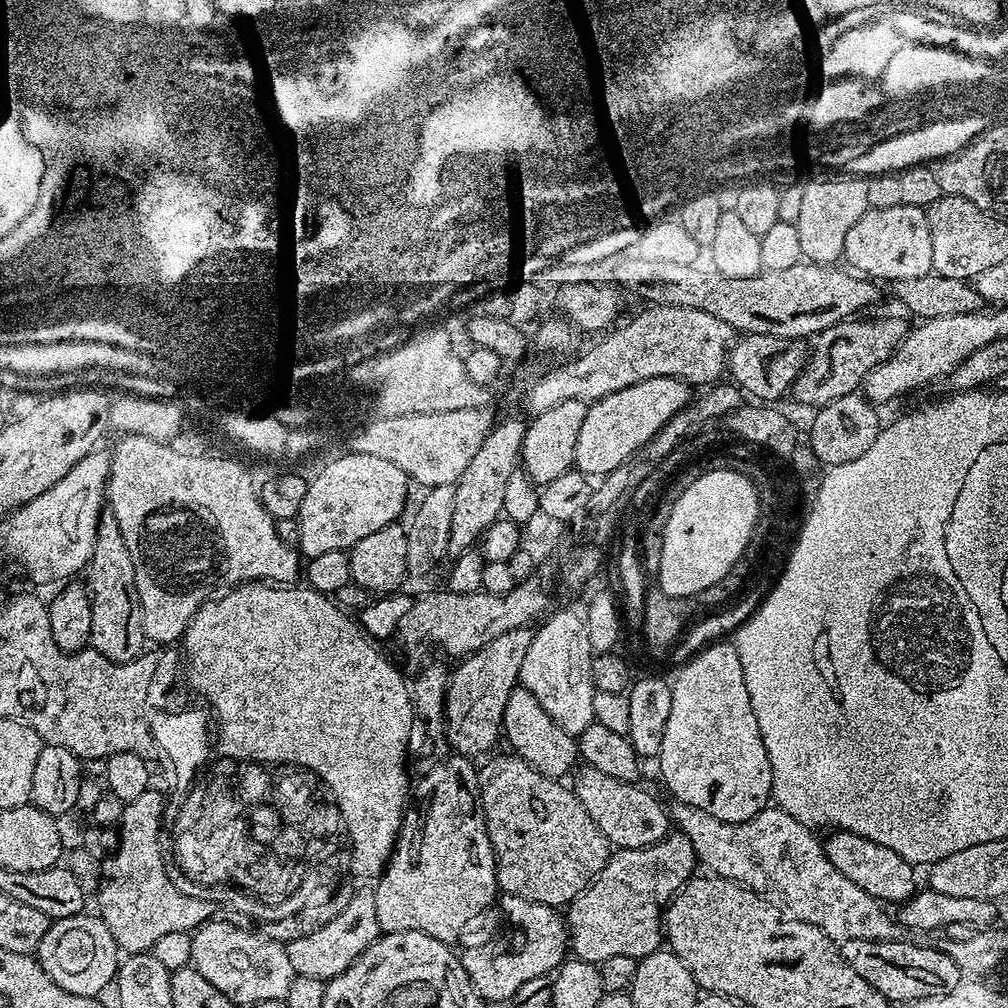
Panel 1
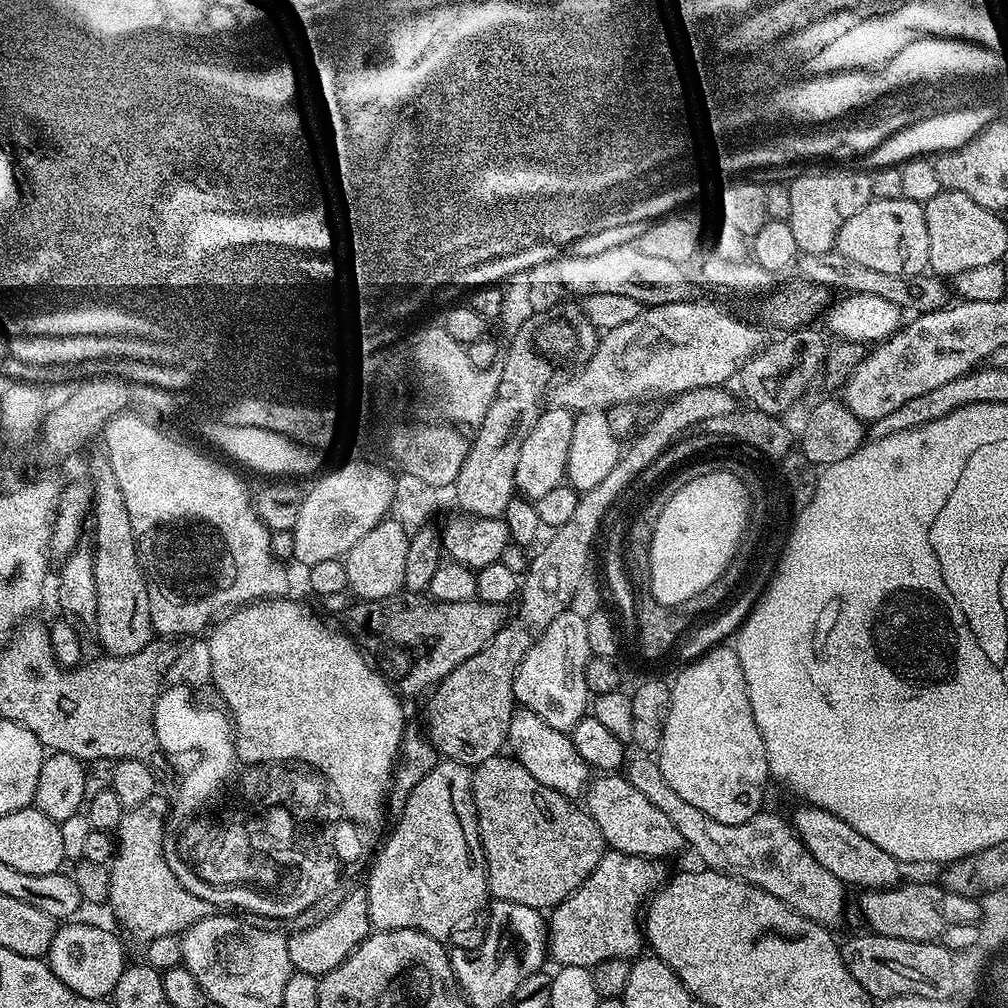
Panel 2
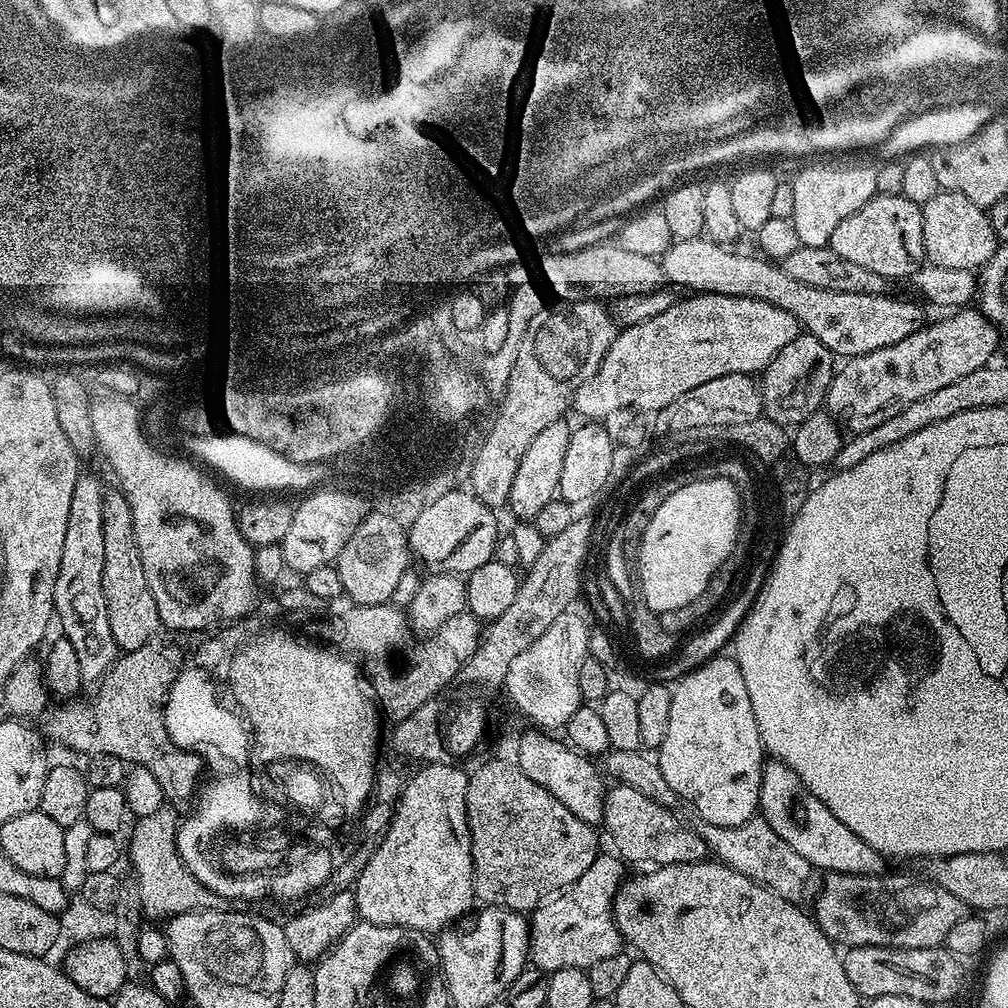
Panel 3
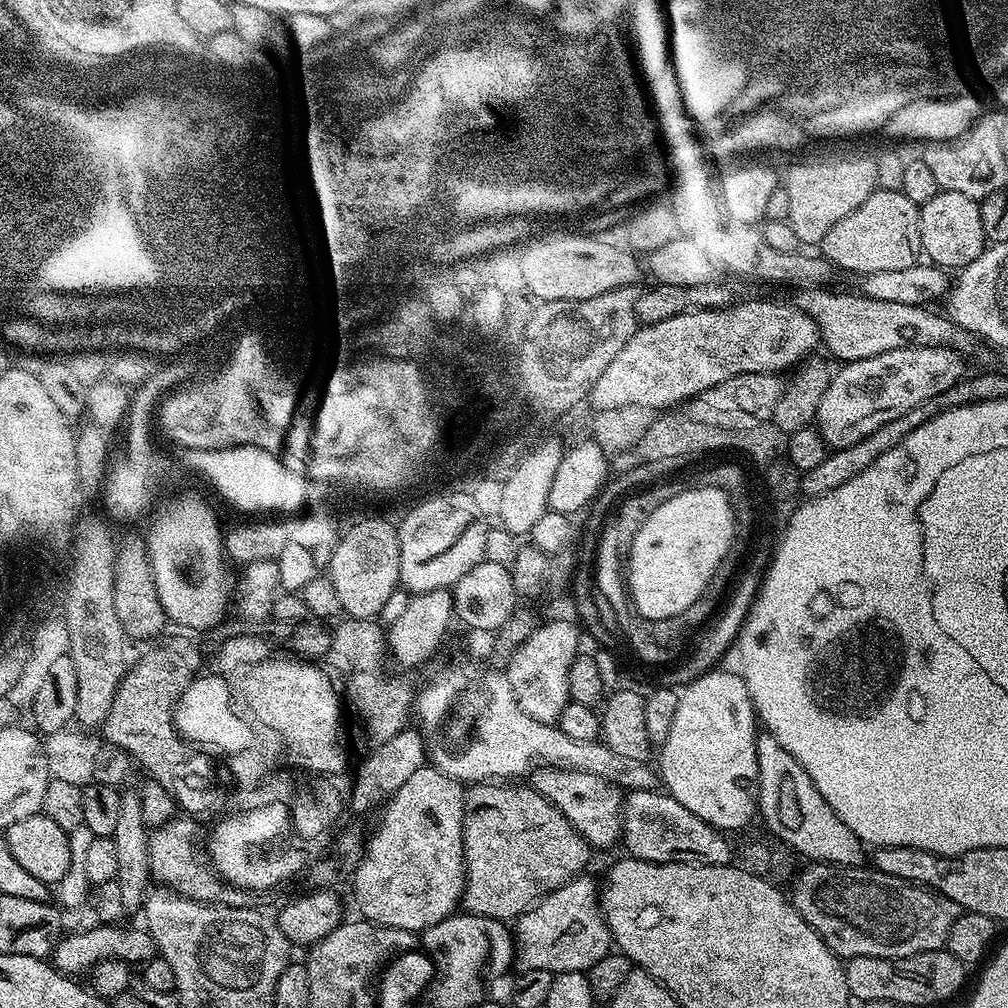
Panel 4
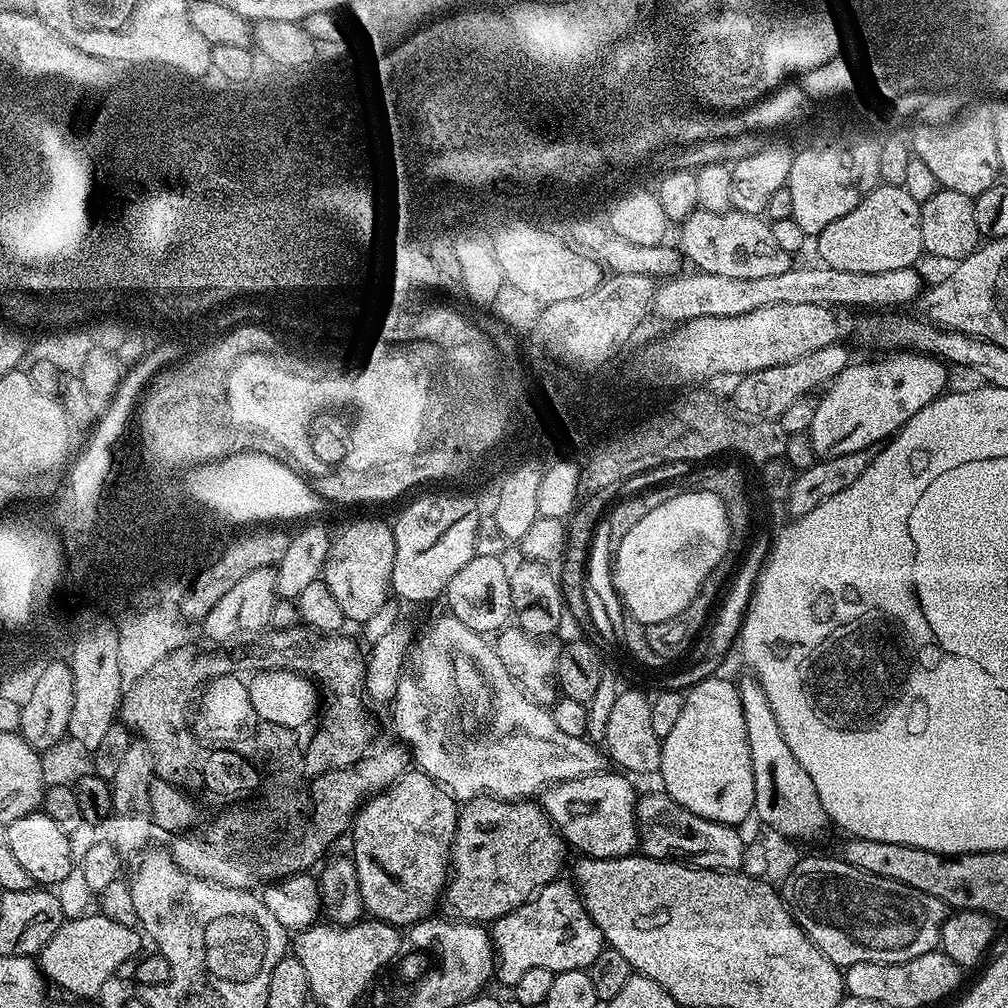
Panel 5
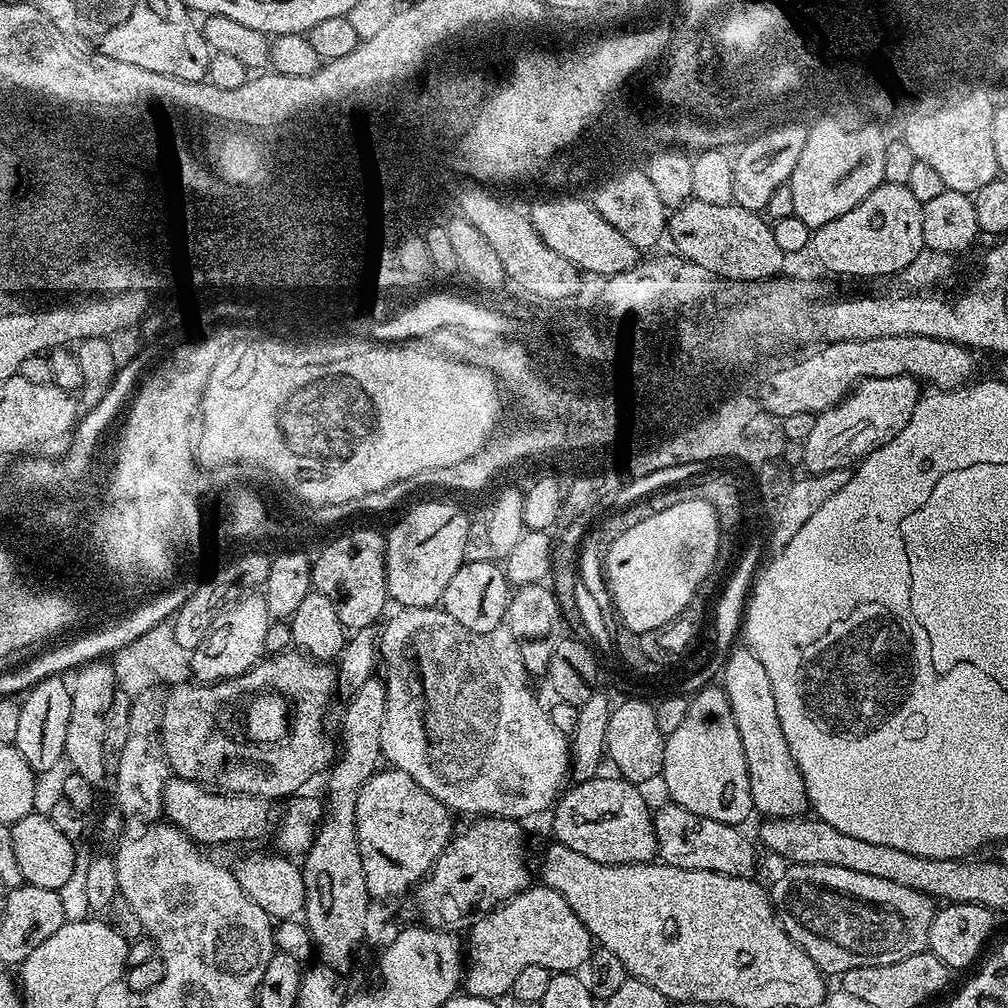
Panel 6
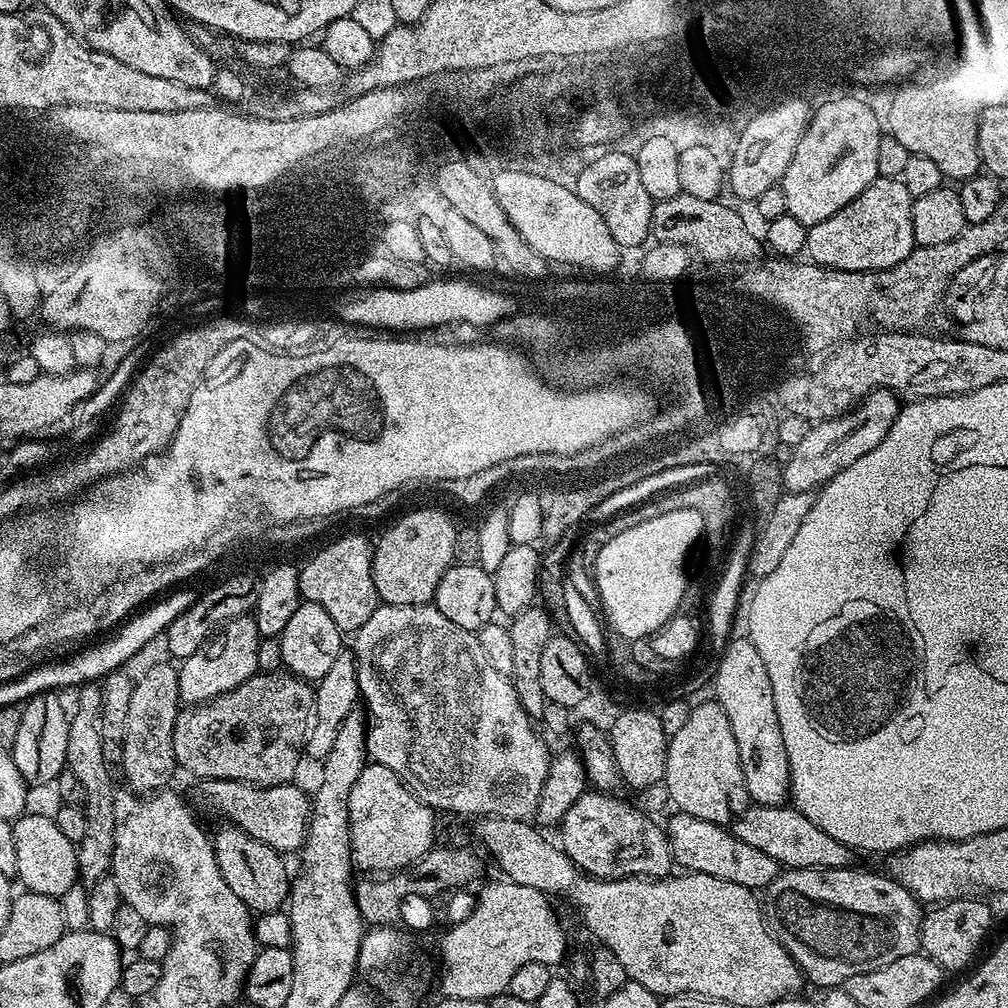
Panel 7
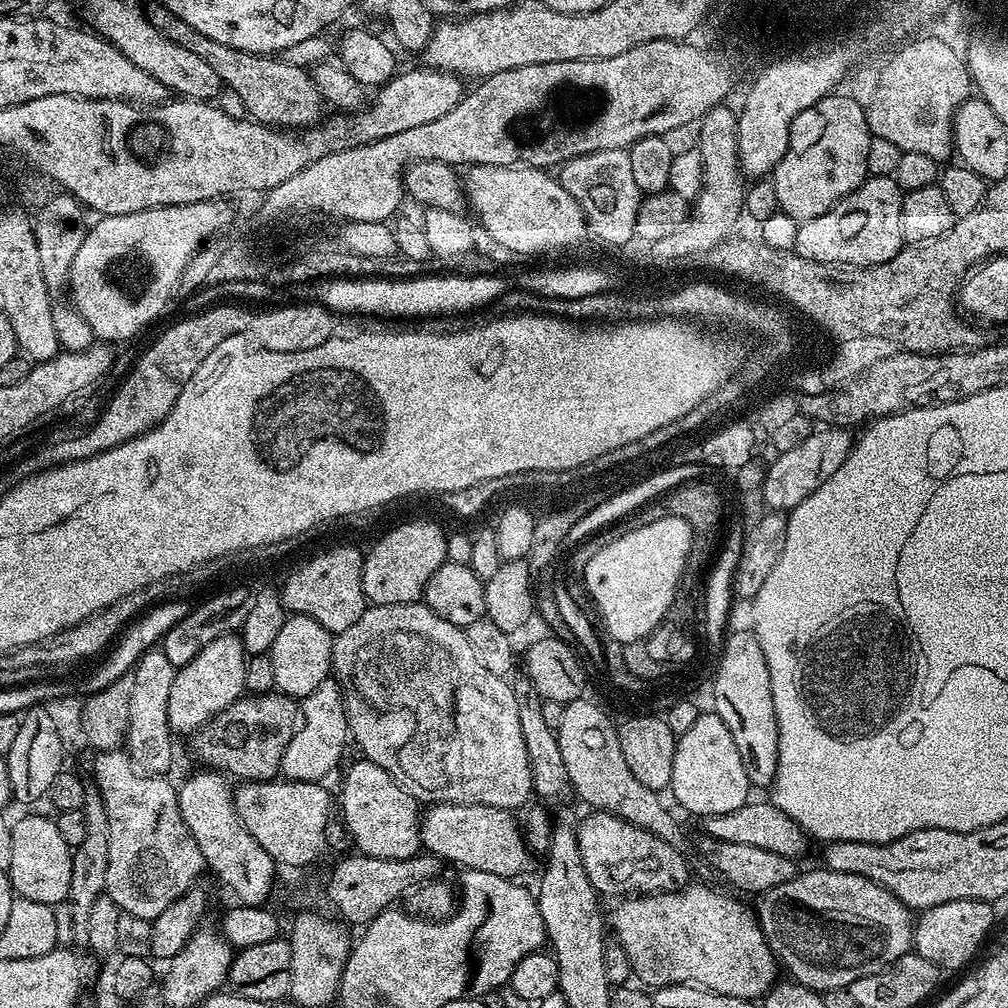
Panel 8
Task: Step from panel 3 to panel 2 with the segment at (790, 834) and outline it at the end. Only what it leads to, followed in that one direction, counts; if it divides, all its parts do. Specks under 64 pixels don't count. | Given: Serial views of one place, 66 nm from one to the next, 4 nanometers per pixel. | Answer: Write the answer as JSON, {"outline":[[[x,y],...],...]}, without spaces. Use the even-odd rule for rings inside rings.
{"outline":[[[801,803],[800,809],[793,816],[790,816],[792,829],[798,834],[798,838],[846,886],[857,884],[860,890],[879,890],[882,888],[895,888],[901,883],[900,871],[902,865],[900,861],[895,860],[878,842],[870,842],[863,834],[858,834],[854,826],[846,826],[842,818],[830,814],[821,808],[814,808],[811,804]]]}

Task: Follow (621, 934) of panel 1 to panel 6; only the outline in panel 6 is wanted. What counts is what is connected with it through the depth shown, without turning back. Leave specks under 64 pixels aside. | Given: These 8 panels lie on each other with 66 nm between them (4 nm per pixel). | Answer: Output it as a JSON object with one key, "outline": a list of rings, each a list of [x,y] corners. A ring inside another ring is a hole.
{"outline":[[[529,886],[517,896],[511,896],[505,904],[492,911],[483,913],[480,920],[472,928],[468,940],[466,936],[466,975],[462,981],[462,988],[467,995],[481,996],[487,1000],[495,1000],[496,997],[511,992],[514,986],[514,978],[518,978],[519,972],[526,970],[526,966],[542,966],[550,973],[575,972],[586,958],[590,958],[594,941],[588,933],[588,927],[570,910],[570,902],[558,894],[558,890],[543,886]]]}

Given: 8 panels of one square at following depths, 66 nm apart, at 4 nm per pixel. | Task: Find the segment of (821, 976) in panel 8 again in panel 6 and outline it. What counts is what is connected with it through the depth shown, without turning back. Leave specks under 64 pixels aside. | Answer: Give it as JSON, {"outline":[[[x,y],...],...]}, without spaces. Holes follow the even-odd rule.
{"outline":[[[793,864],[785,869],[776,885],[770,888],[776,918],[788,937],[806,950],[820,971],[829,977],[839,978],[846,970],[854,970],[854,966],[890,966],[890,962],[902,962],[902,958],[910,958],[910,954],[927,949],[930,922],[934,922],[938,908],[933,897],[925,892],[898,886],[898,882],[886,882],[886,878],[842,870],[842,866]]]}

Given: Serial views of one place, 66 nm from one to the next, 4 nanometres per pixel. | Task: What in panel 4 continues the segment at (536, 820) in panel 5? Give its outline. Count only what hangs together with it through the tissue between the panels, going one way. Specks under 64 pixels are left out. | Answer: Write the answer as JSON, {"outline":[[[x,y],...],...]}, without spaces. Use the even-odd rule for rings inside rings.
{"outline":[[[485,782],[473,784],[464,794],[464,890],[462,893],[462,908],[465,913],[473,916],[486,916],[495,920],[505,922],[515,921],[516,917],[528,911],[541,896],[553,892],[554,889],[562,887],[569,880],[575,880],[577,876],[585,871],[588,864],[588,852],[590,845],[584,840],[567,820],[562,810],[551,804],[546,797],[535,791],[535,789],[524,782]]]}

